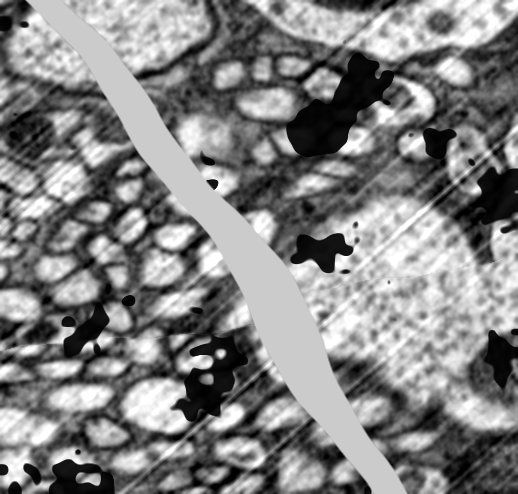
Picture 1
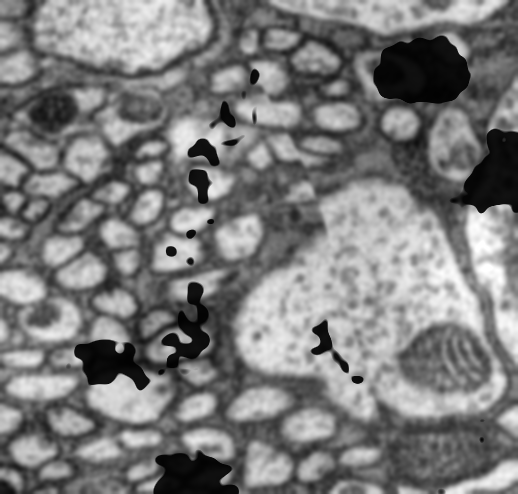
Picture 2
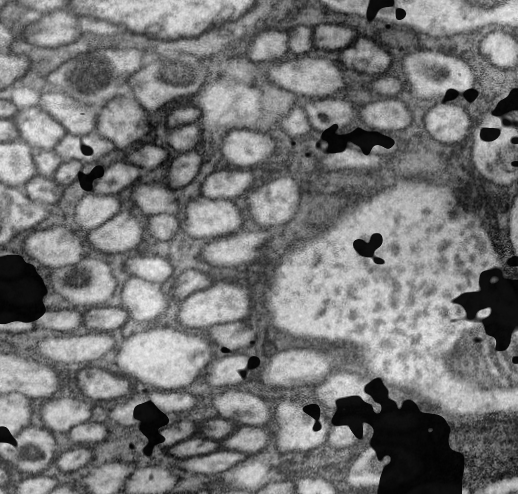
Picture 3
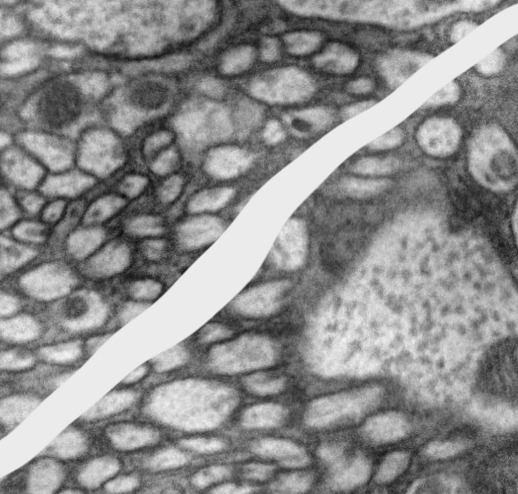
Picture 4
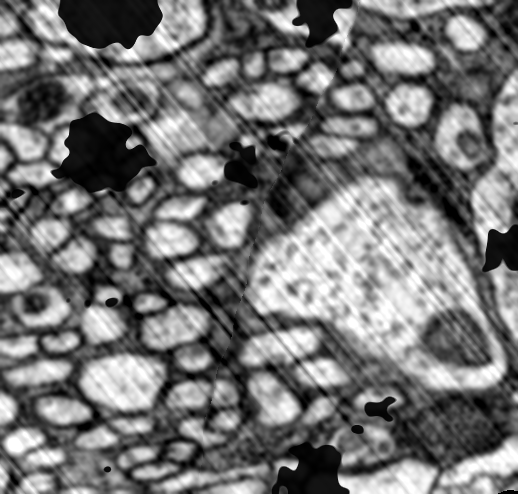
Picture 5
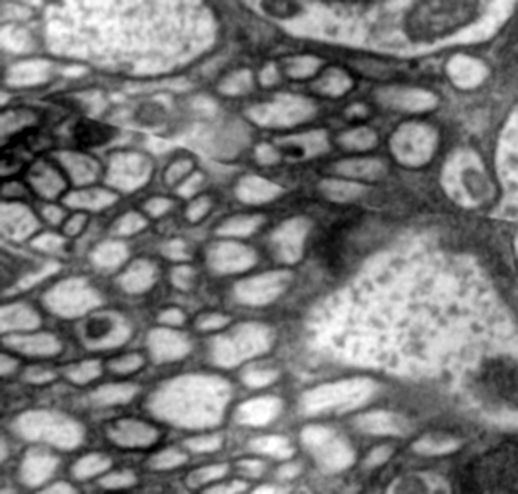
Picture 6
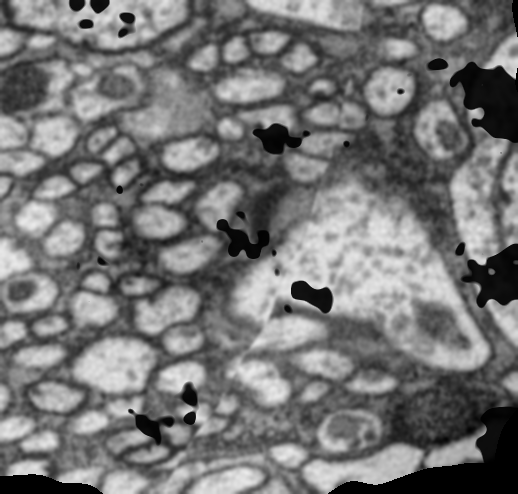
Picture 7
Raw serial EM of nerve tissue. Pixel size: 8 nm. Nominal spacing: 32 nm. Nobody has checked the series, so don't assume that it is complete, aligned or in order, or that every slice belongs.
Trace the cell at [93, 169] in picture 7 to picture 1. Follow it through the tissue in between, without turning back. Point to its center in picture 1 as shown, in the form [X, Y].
[95, 212]

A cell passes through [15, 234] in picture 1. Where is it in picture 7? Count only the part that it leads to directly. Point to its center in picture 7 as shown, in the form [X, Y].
[1, 188]

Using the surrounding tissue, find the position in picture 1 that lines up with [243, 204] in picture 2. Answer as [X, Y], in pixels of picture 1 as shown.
[254, 199]

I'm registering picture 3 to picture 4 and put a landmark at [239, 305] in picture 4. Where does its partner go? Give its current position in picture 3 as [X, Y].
[220, 253]

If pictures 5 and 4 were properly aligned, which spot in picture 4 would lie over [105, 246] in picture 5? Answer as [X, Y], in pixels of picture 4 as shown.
[142, 244]

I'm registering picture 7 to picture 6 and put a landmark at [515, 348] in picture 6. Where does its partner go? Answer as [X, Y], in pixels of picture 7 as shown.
[448, 290]

